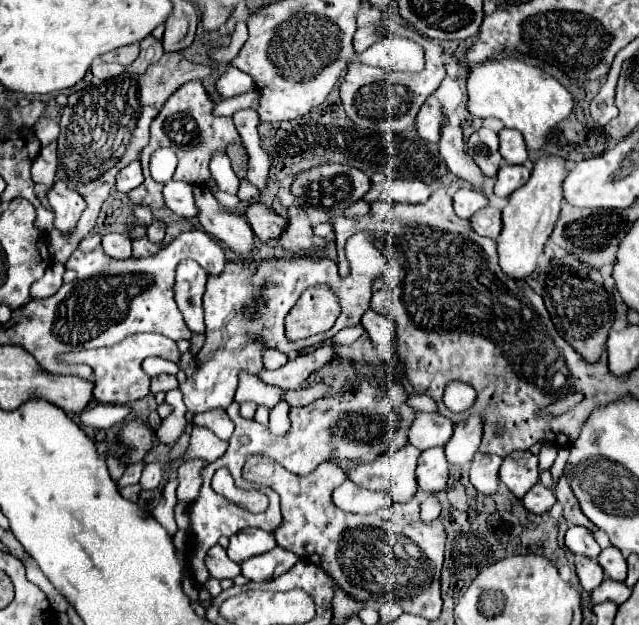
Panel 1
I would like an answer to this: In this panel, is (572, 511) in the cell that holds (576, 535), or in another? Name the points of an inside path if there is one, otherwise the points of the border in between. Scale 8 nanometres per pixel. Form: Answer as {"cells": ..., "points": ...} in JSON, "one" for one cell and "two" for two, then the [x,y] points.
{"cells":"two","points":[[572,525],[584,526],[593,533]]}

